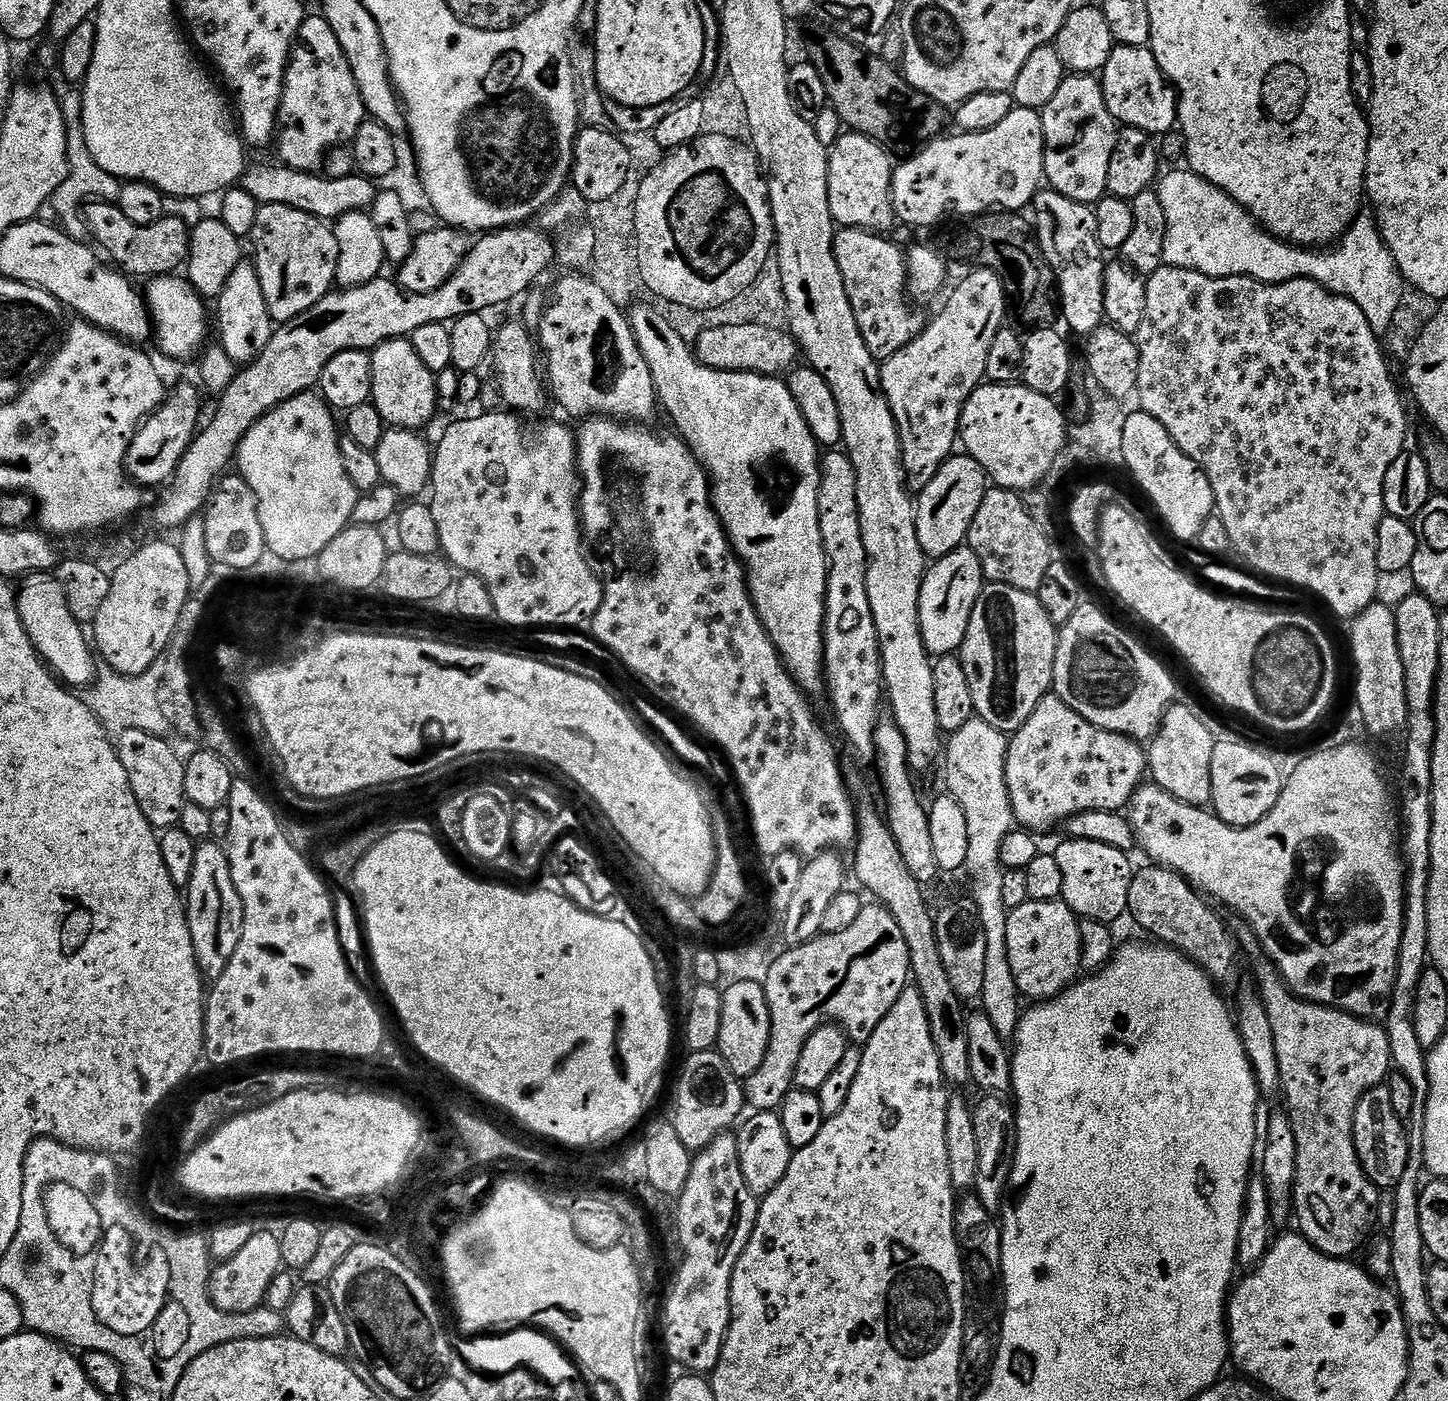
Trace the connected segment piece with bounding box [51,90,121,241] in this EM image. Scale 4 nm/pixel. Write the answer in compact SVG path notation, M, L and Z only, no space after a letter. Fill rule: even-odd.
M76 90L63 93L60 105L62 106L62 118L66 122L66 150L68 151L68 176L58 186L58 190L52 195L51 202L57 208L59 227L63 228L73 240L83 241L86 236L86 225L82 215L82 209L89 202L103 202L116 204L116 185L121 181L114 176L108 176L98 162L94 162L94 154L86 146L84 127L82 126L82 102L83 95Z

